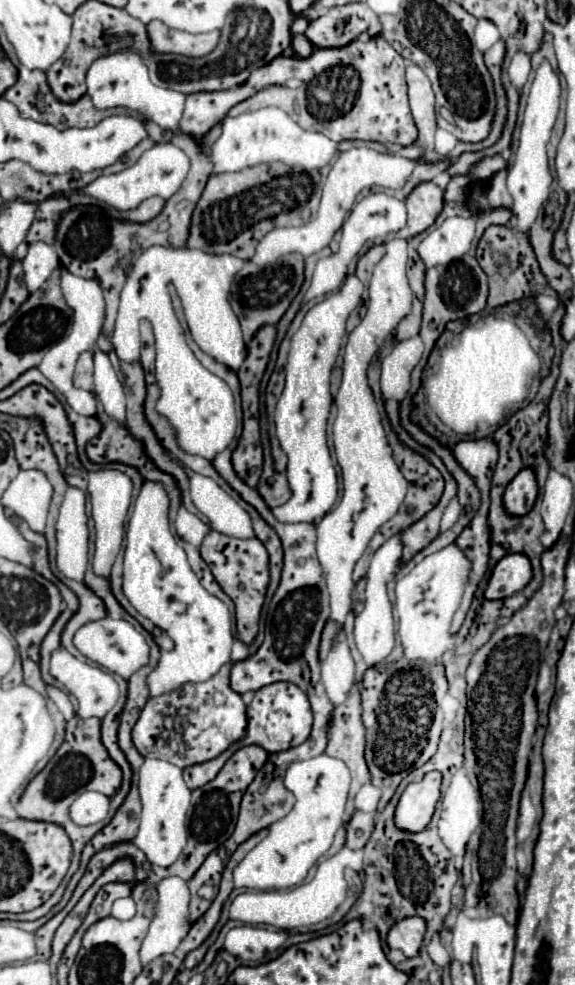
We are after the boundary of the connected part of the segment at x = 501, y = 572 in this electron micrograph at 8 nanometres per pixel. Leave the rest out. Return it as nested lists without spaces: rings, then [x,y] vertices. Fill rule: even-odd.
[[[504,556],[488,580],[486,586],[486,600],[502,600],[512,596],[514,592],[520,592],[532,578],[532,568],[528,564],[526,556]]]

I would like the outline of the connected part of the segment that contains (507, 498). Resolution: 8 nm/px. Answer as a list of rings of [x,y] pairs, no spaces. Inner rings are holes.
[[[522,470],[504,492],[504,510],[510,516],[526,516],[536,502],[538,486],[532,472]]]

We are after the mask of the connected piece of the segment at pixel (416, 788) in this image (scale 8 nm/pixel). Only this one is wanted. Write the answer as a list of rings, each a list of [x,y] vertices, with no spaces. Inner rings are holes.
[[[428,772],[422,782],[406,786],[394,814],[396,828],[416,834],[428,826],[440,798],[440,780],[440,772]]]

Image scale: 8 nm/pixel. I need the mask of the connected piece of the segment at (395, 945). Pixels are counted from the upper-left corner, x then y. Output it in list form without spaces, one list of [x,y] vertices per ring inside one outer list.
[[[414,916],[414,918],[404,918],[404,920],[398,920],[398,922],[390,928],[386,942],[388,942],[388,946],[390,946],[392,950],[402,950],[404,956],[412,958],[412,956],[416,956],[418,950],[420,950],[424,932],[426,932],[424,920],[420,920],[418,916]]]

